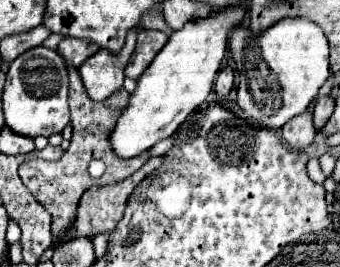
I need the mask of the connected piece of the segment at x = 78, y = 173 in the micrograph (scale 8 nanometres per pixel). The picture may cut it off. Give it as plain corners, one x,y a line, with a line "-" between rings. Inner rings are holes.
67,62
67,68
69,68
69,110
71,110
71,126
73,126
71,146
65,150
63,158
57,160
57,162
29,160
27,164
21,164
21,168
19,168
19,176
21,176
23,184
35,196
35,200
45,210
49,210
49,214
51,214
53,238
61,238
61,236
65,236
73,230
77,206
79,206
79,200
81,200
81,196
87,188
91,188
93,184
113,184
115,180
121,182
127,176
131,176
133,172
137,172
151,158
151,150
145,150
139,156
133,156
133,158
127,158
127,160
119,158
113,152
111,142
109,142
111,132
113,132
119,116
129,106
131,94
127,90
119,90
111,98
107,98
105,102
93,102
93,100
89,100
77,70
69,62
-
91,160
103,160
105,162
107,168
105,168
105,174
101,178
93,178
89,174
87,168
89,168

